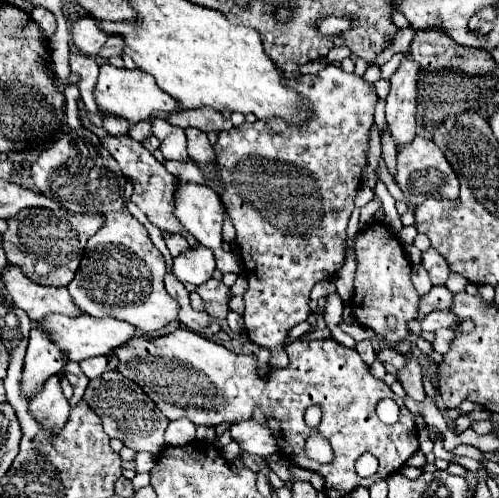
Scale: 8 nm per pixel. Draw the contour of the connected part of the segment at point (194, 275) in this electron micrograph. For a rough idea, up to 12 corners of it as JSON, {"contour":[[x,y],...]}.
{"contour":[[191,245],[175,257],[181,283],[203,285],[215,271],[209,247]]}

